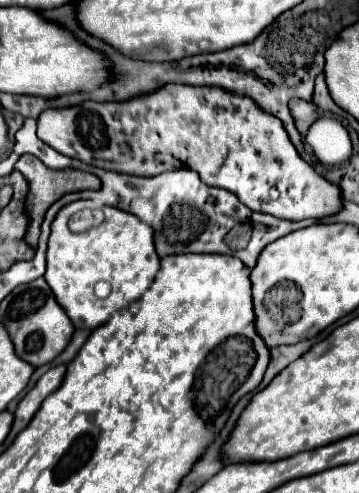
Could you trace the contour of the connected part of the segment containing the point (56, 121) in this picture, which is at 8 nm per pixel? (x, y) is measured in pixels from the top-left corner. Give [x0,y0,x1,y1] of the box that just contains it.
[37,84,341,220]

